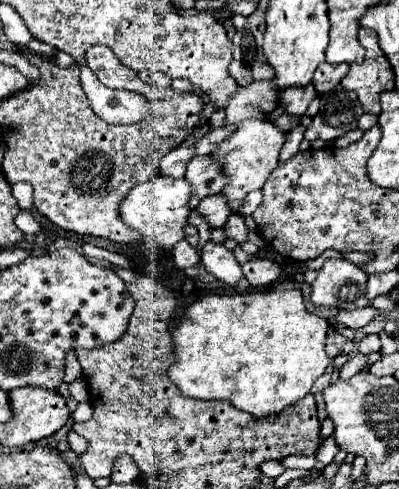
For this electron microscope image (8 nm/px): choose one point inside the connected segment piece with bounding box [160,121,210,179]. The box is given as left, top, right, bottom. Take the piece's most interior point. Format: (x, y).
(174, 164)

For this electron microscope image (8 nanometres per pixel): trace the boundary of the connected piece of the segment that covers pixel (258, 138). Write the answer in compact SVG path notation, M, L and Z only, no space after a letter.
M248 119L240 123L240 129L230 139L218 145L218 151L212 153L212 157L216 157L226 171L226 187L222 195L228 199L228 205L232 207L232 211L240 207L246 193L254 189L262 189L264 181L268 179L268 173L272 173L272 169L276 169L278 165L278 155L286 139L288 139L288 133L278 129L272 121Z

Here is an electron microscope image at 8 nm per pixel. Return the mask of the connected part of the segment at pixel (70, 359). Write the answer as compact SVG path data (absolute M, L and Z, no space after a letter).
M68 351L64 367L66 367L66 375L64 375L66 383L72 383L74 379L78 379L82 375L82 369L80 369L80 363L78 363L78 357L74 351Z

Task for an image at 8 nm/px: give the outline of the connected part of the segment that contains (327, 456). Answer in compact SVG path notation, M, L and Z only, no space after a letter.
M326 437L320 441L320 453L316 453L316 459L320 465L328 465L336 453L338 453L338 445L334 437Z

